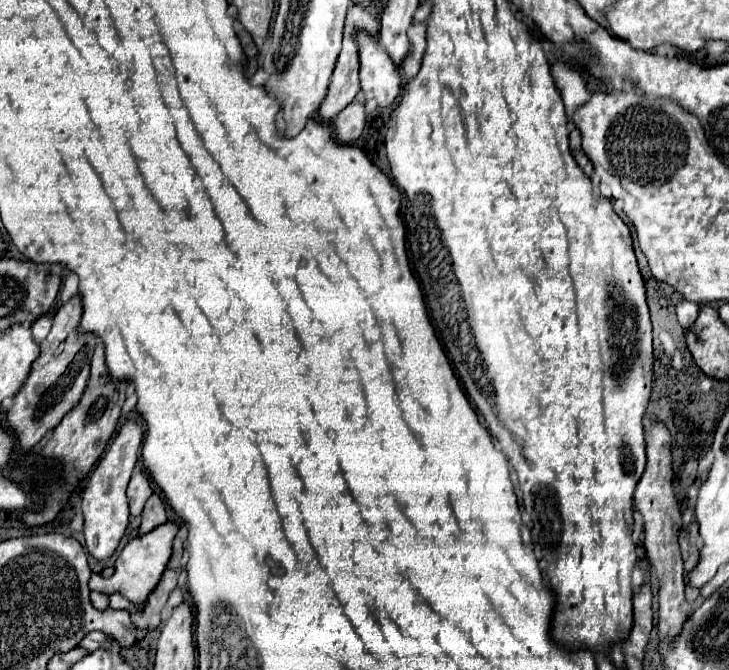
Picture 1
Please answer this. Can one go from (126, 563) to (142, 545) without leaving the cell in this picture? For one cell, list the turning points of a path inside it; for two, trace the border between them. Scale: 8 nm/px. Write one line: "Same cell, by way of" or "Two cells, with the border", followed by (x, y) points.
Same cell, by way of (137, 557)

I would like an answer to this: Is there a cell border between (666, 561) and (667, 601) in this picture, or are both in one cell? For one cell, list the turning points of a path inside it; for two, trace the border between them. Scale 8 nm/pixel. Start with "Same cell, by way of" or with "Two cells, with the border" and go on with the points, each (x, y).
Same cell, by way of (668, 581)

